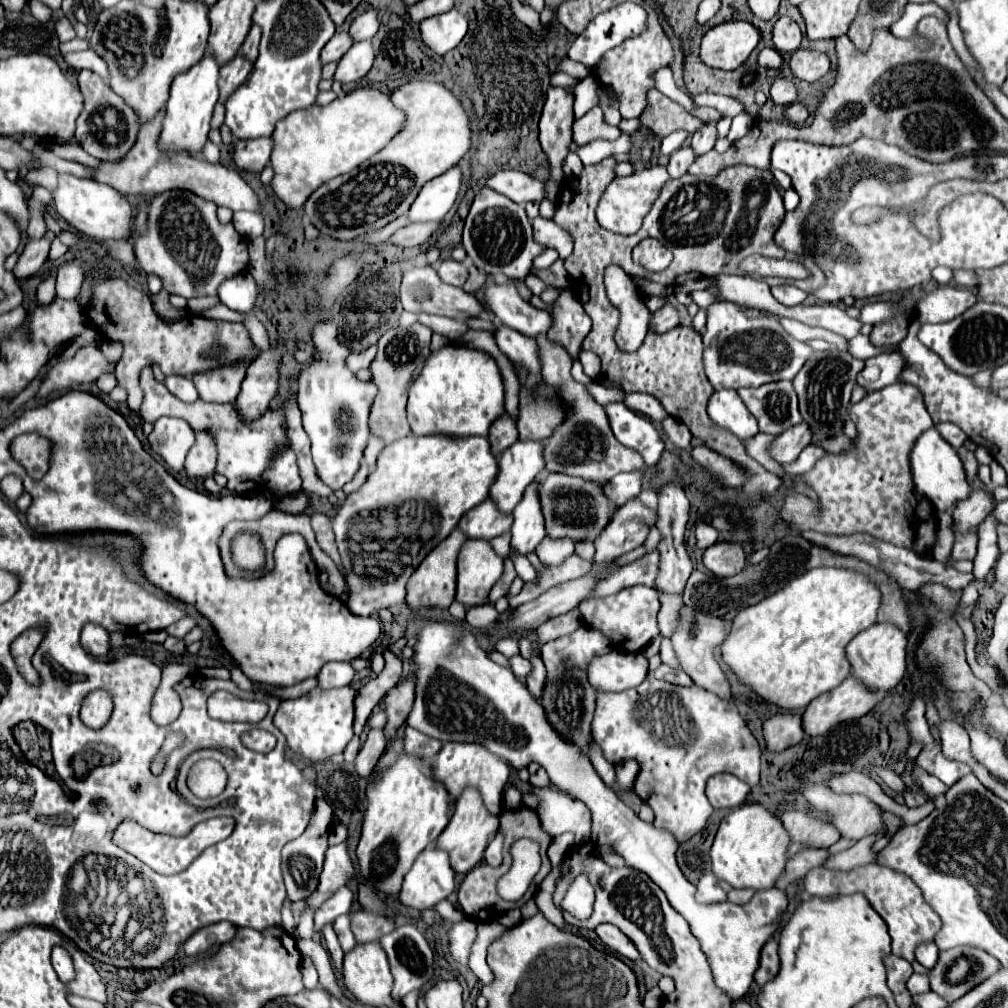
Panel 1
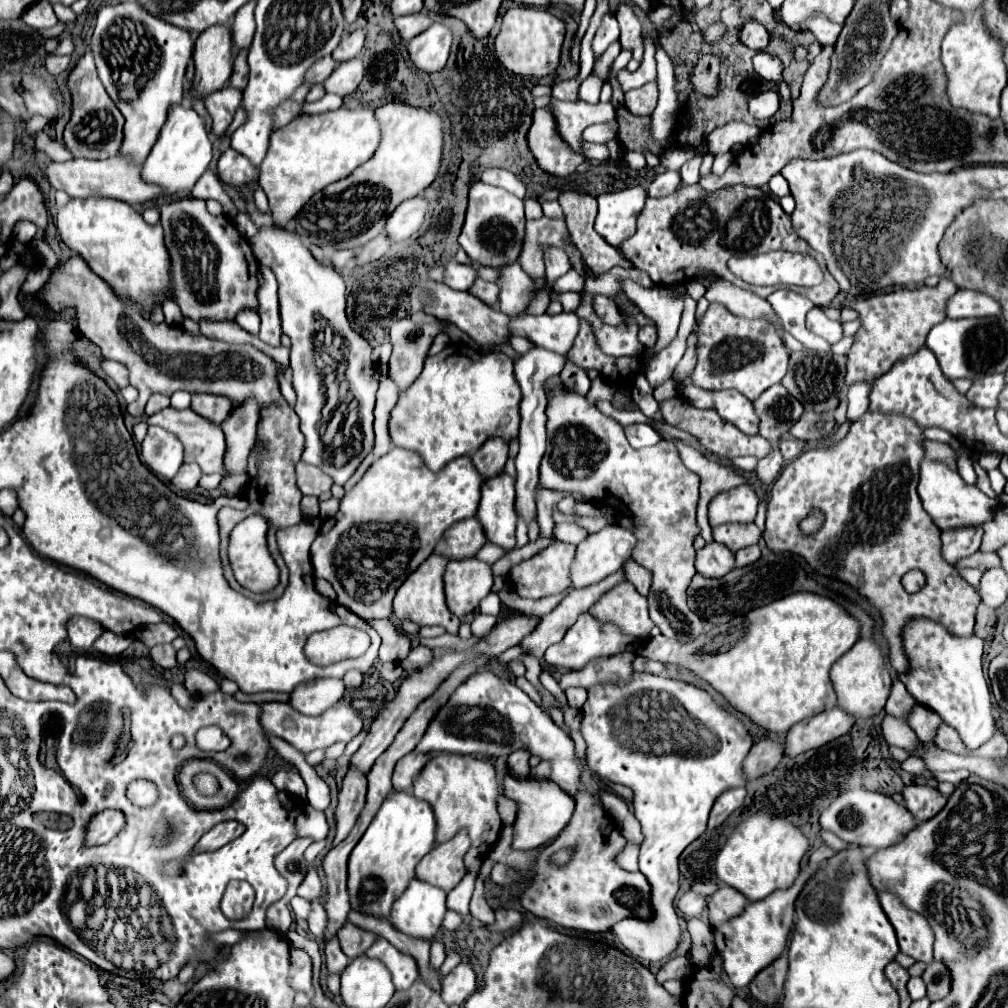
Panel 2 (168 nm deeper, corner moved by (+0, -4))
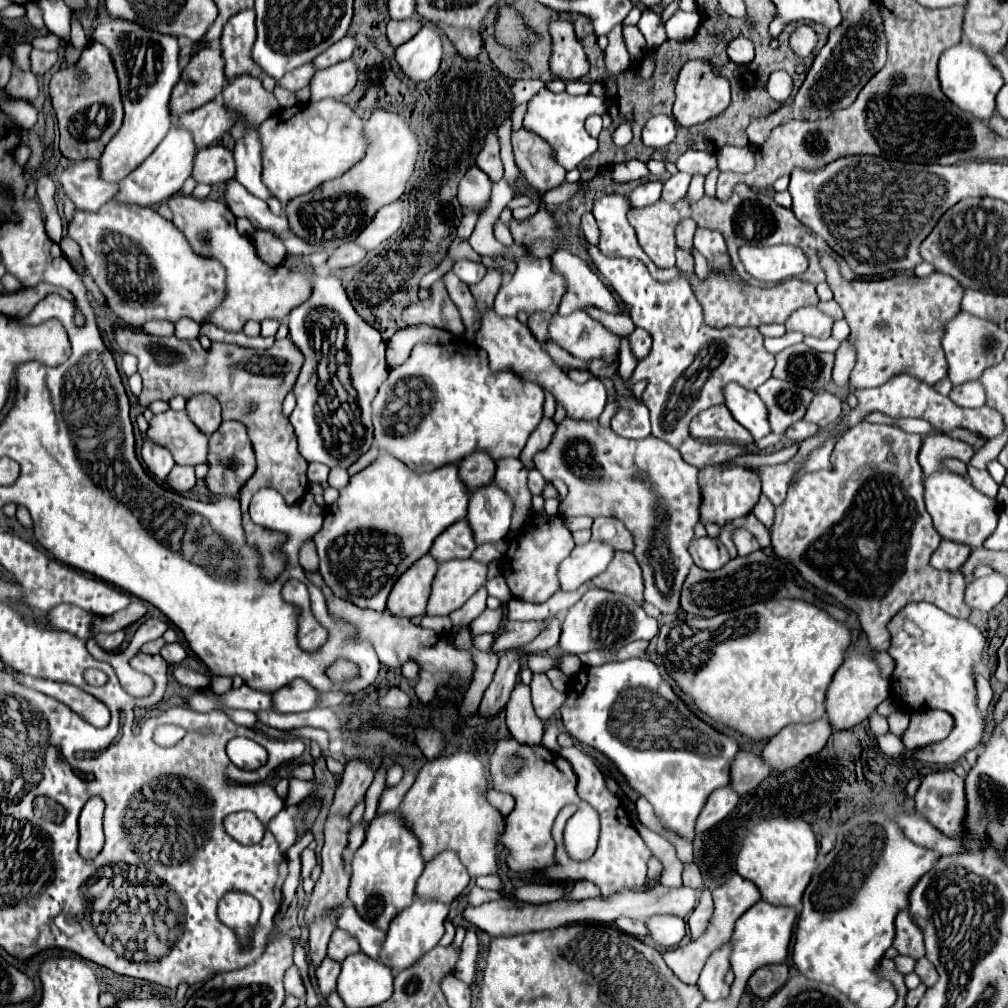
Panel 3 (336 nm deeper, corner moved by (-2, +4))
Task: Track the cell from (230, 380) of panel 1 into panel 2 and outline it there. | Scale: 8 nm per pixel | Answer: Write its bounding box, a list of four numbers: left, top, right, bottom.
[190,394,232,424]

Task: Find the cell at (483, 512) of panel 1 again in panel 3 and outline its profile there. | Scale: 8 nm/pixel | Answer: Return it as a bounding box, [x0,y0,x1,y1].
[430,520,476,562]

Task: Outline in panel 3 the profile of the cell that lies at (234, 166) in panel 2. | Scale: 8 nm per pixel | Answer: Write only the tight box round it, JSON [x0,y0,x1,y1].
[192,146,236,184]

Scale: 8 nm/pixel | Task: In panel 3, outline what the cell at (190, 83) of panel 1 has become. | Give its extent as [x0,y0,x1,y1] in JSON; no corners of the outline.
[116,126,198,206]

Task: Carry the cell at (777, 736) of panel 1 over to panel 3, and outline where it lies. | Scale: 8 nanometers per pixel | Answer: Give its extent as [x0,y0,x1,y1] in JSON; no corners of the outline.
[730,752,770,794]

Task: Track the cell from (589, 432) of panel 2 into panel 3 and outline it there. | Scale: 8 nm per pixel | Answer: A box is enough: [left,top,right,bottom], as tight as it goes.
[534,416,702,614]

